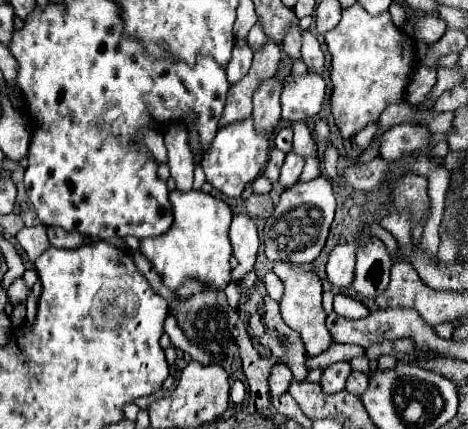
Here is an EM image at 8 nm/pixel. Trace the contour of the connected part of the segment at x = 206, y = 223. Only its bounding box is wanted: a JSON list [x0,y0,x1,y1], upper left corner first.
[139,192,233,294]

